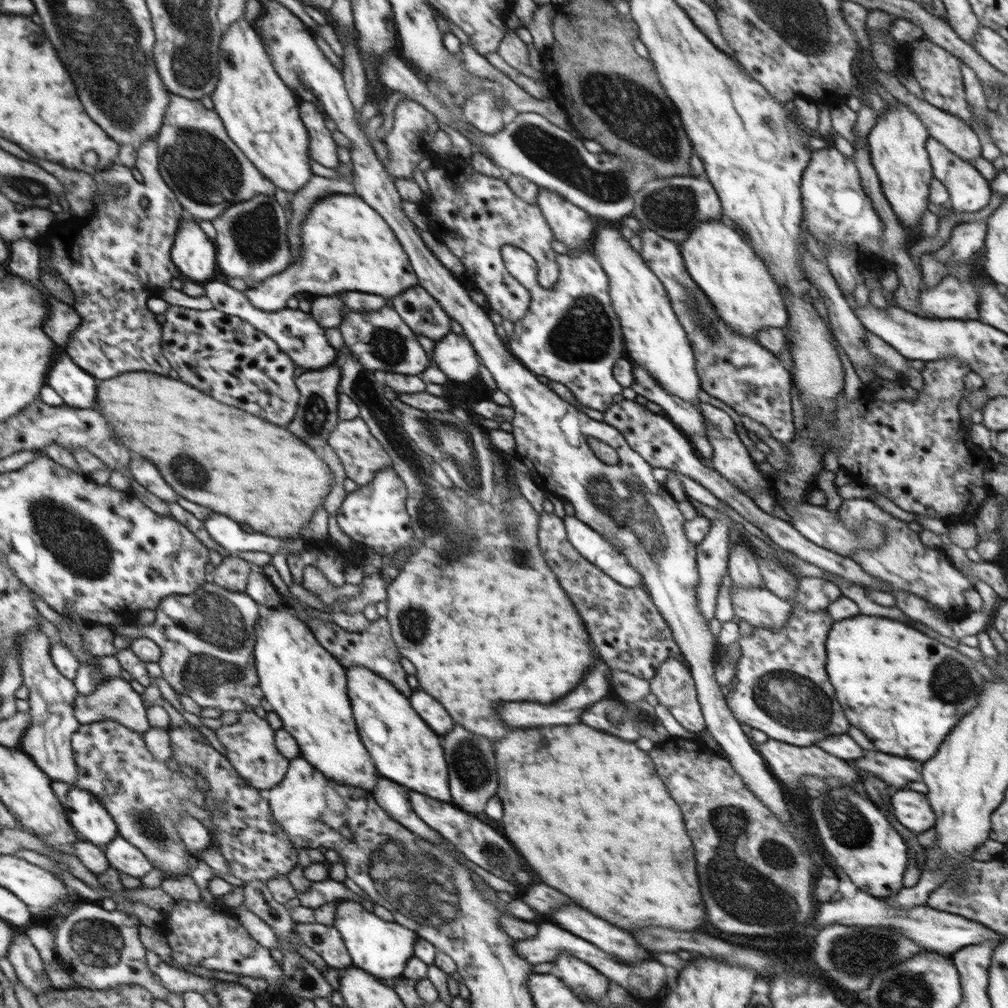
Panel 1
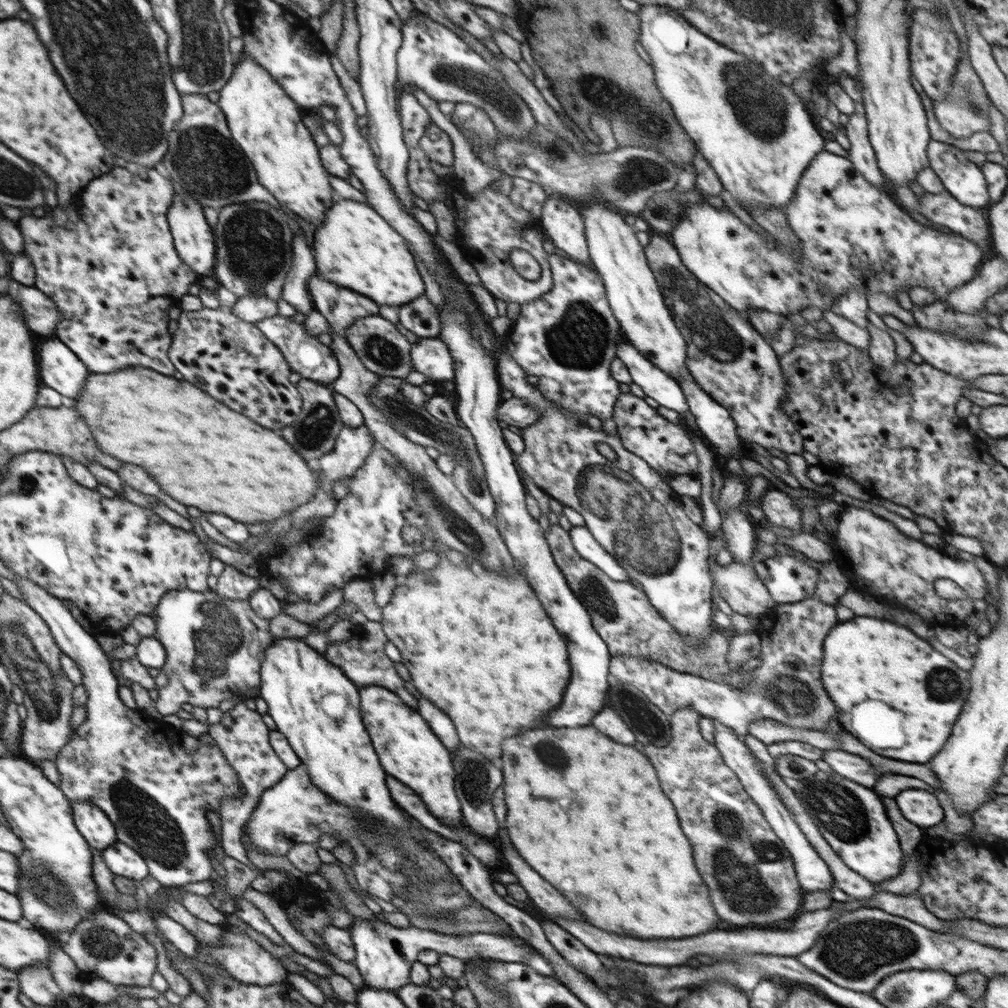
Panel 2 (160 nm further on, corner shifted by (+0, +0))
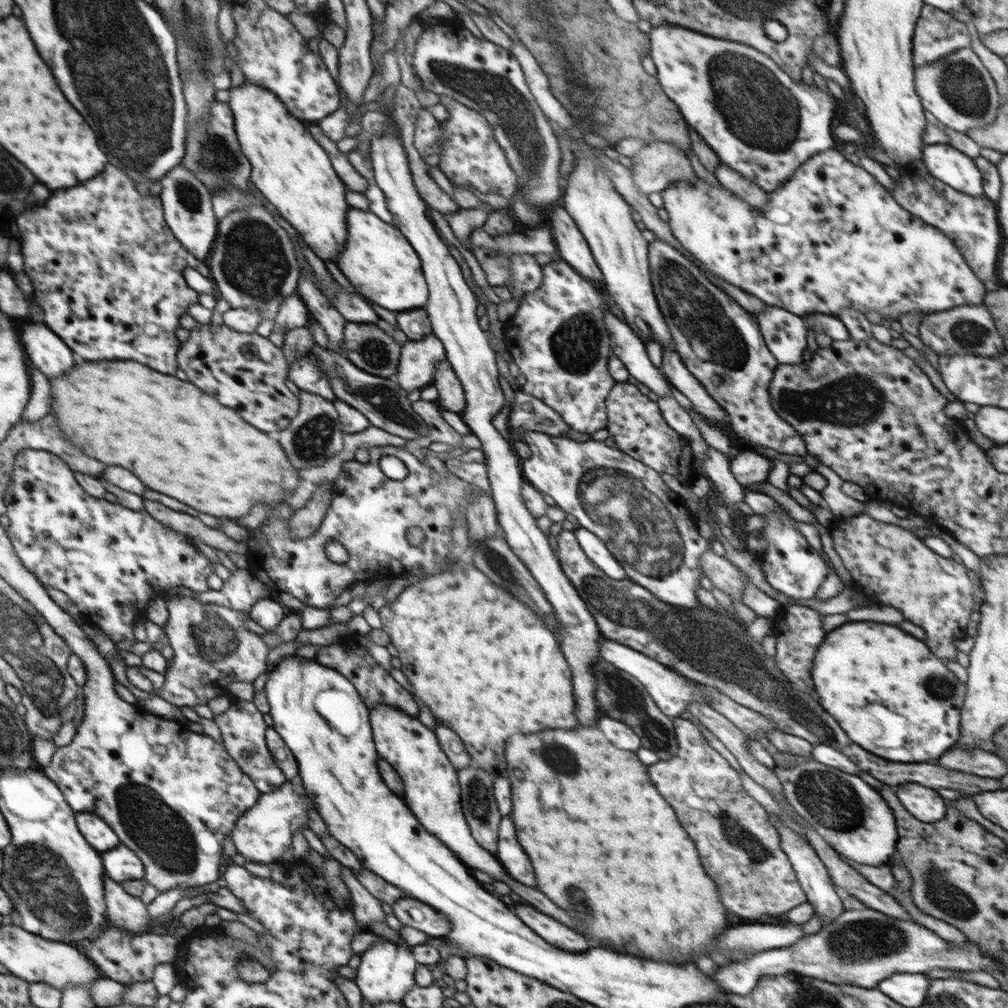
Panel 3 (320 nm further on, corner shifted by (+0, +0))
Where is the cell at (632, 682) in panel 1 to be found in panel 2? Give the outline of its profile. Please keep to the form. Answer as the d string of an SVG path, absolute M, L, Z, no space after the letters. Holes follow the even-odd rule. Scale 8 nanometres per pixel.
M808 597L800 602L776 605L769 616L760 618L760 623L756 628L761 641L759 656L762 659L762 665L756 667L752 676L748 677L750 680L748 690L738 690L728 683L720 684L693 674L681 673L662 663L650 662L646 657L611 656L609 674L616 677L618 682L631 684L641 690L664 714L670 716L681 708L692 708L702 717L714 719L733 728L741 738L746 736L750 722L756 722L762 718L770 718L770 720L776 720L778 723L782 722L797 729L825 730L826 725L838 718L836 708L821 681L824 638L836 624L838 624L838 619L835 606L830 606L814 597Z

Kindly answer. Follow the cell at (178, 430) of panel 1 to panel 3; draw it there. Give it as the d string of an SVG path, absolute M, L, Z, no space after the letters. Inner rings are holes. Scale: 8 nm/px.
M80 360L80 366L76 366L76 370L72 370L72 374L68 374L68 378L50 378L50 384L52 384L52 396L54 396L52 398L52 410L54 410L56 418L60 418L60 426L64 426L64 434L68 434L68 438L72 438L72 442L76 442L76 446L80 446L80 450L84 450L84 454L92 454L92 458L100 458L100 462L108 462L108 464L116 464L116 466L128 466L128 470L136 470L136 474L140 474L140 478L144 478L144 482L148 482L150 490L168 494L168 496L192 506L201 513L217 519L234 520L242 518L252 510L252 506L256 502L266 502L266 504L274 506L278 500L288 501L284 500L286 494L290 494L290 492L293 494L294 490L300 486L301 479L298 470L288 461L288 456L284 453L284 449L280 447L275 435L265 433L248 424L239 416L237 411L224 406L216 398L206 394L190 381L182 381L175 375L162 374L160 371L136 361L86 362L86 360Z

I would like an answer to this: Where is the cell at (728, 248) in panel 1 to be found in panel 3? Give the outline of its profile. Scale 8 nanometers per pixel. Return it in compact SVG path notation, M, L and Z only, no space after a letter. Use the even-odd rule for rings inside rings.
M838 148L826 149L823 153L811 156L804 164L800 165L795 173L778 189L768 192L767 204L763 206L763 212L750 206L740 195L734 194L722 184L709 184L703 179L696 181L694 186L688 181L675 182L661 192L663 207L668 212L669 225L680 246L688 250L693 256L693 262L702 272L712 272L722 280L730 282L735 287L741 288L747 293L753 294L766 305L786 309L801 317L803 314L820 313L837 317L843 308L853 308L858 312L866 313L870 310L878 312L883 318L895 318L896 324L906 312L921 312L929 315L935 312L950 310L955 306L976 306L985 300L988 291L974 271L967 265L962 253L956 249L954 242L946 234L940 232L935 226L924 223L917 216L904 210L895 201L891 192L878 183L874 176L870 175L861 166L854 165L842 155Z

